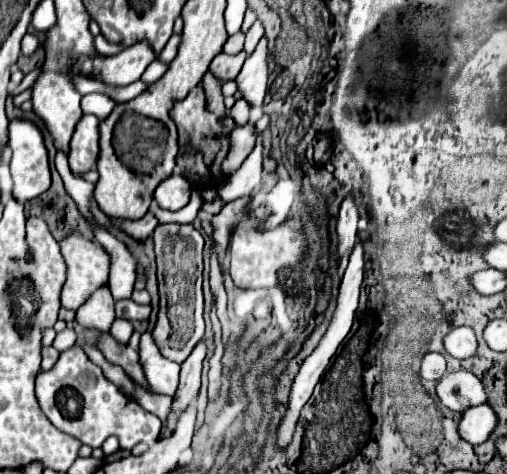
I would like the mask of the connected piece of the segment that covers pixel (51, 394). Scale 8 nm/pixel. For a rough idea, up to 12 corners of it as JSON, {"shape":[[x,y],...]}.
{"shape":[[79,345],[37,375],[57,429],[93,449],[159,437],[159,417],[127,397]]}

